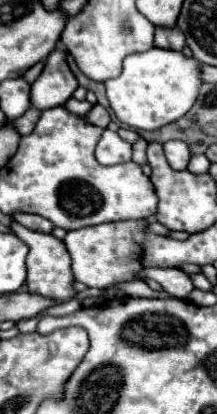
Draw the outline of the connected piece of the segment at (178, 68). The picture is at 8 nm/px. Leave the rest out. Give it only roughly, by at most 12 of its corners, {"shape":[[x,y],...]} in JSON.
{"shape":[[155,46],[105,82],[115,116],[157,130],[201,86],[193,56]]}

